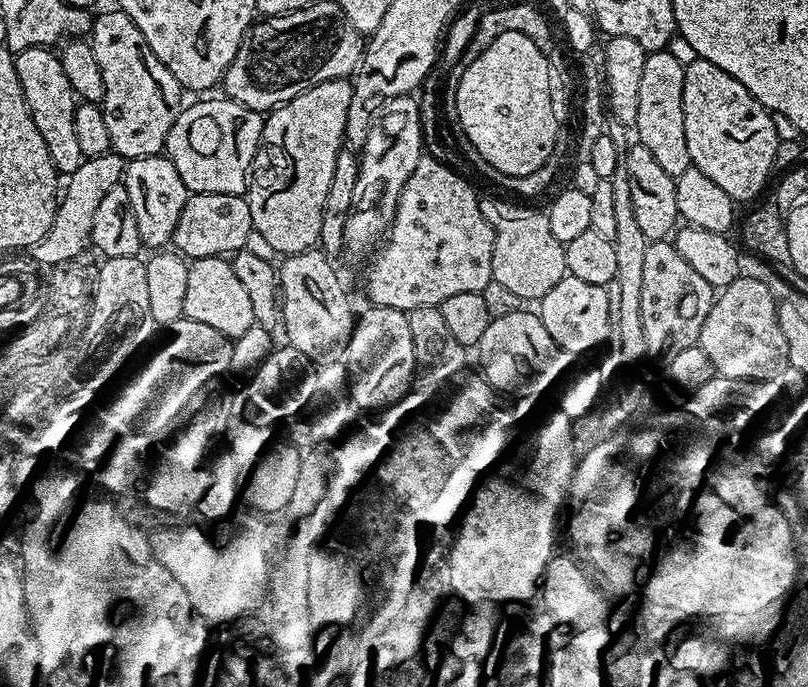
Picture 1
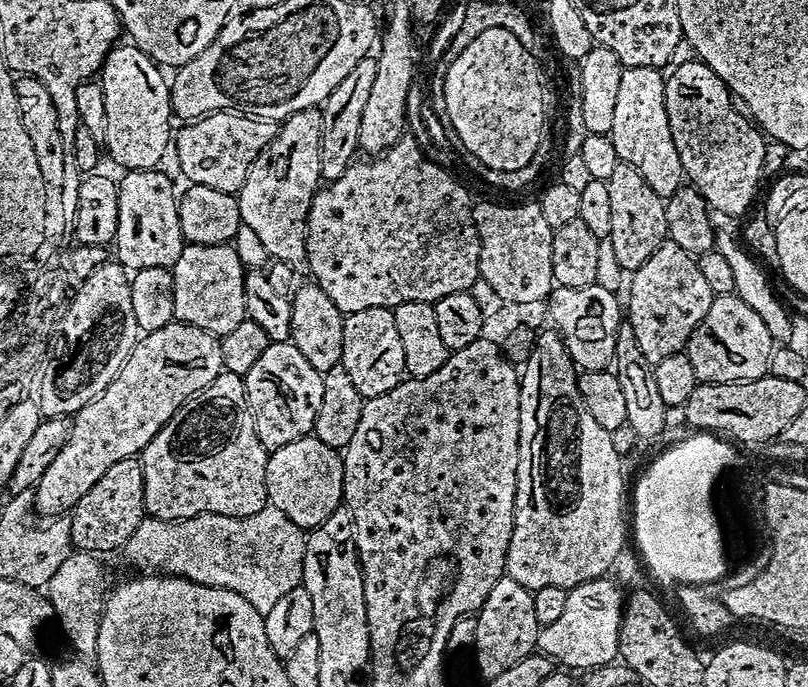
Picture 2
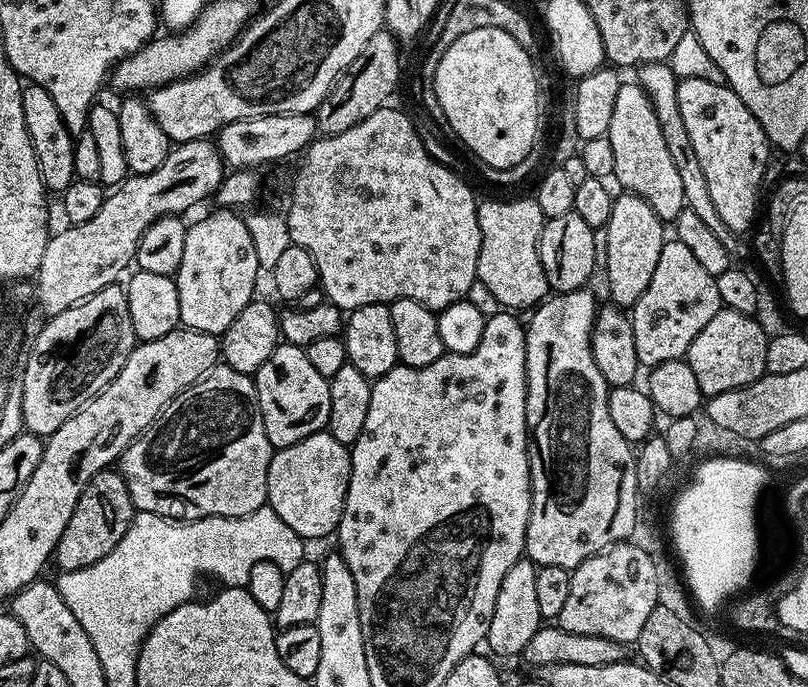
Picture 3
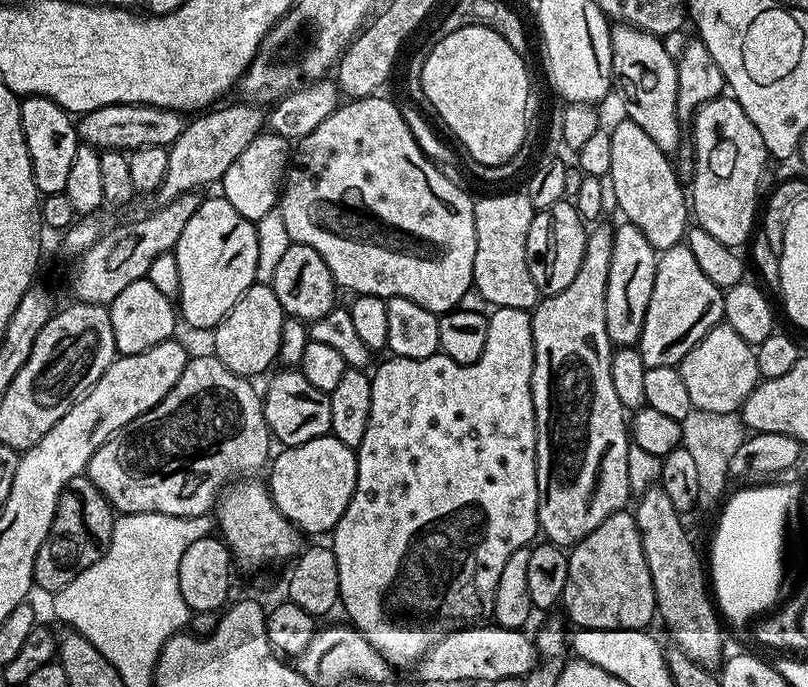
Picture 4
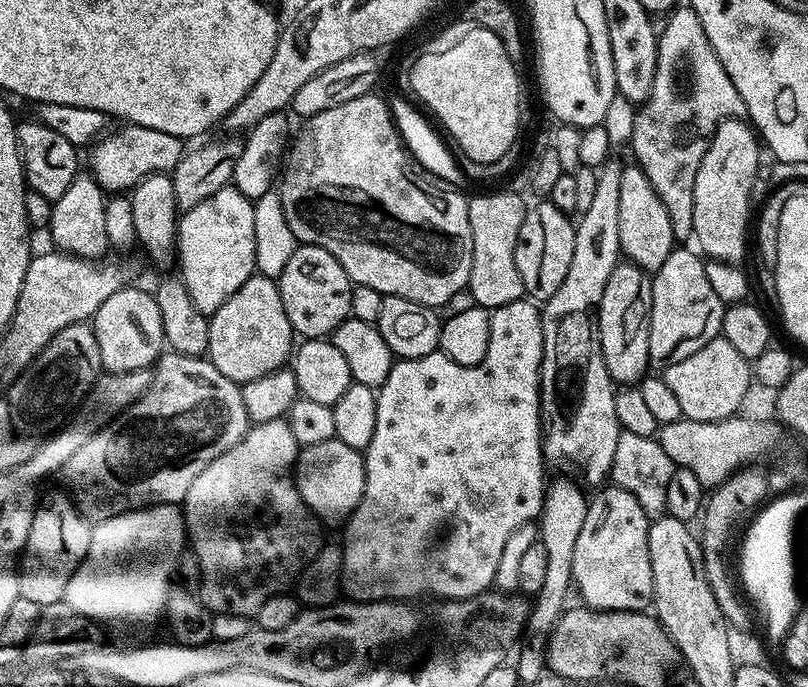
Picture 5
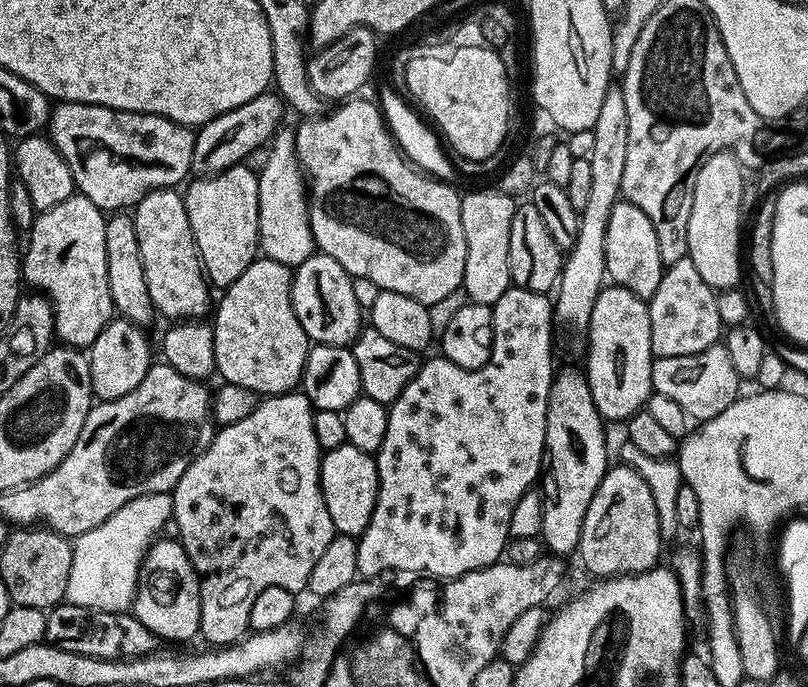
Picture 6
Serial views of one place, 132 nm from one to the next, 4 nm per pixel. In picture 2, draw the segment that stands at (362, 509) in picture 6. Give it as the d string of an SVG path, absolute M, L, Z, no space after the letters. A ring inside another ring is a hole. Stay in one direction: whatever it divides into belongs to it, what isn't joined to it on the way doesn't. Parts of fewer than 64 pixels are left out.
M309 434L294 442L286 442L286 446L269 451L266 462L266 490L268 503L273 508L282 510L290 522L294 522L302 530L318 527L336 508L341 507L344 499L344 457L337 449L326 446L316 435Z

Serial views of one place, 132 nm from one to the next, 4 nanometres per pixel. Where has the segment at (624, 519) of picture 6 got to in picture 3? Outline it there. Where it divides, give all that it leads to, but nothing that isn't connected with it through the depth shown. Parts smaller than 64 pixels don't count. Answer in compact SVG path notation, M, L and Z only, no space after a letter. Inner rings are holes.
M631 542L612 544L571 569L570 595L555 623L570 634L594 634L625 646L637 643L642 626L658 605L653 553Z

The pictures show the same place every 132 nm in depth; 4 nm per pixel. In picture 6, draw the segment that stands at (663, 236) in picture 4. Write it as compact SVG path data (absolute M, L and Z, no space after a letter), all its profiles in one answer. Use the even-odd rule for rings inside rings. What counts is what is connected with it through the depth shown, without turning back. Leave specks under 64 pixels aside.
M619 199L610 210L610 222L606 230L606 266L607 279L615 287L630 290L646 301L652 299L658 282L662 282L666 259L660 253L662 239L656 233L654 223L639 209L638 205L626 199Z

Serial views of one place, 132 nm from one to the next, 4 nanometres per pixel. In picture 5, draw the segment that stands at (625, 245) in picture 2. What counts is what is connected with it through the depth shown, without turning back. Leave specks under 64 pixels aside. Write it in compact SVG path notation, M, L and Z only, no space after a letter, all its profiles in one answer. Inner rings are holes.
M621 262L616 265L606 290L602 290L600 345L606 370L613 385L632 386L644 379L650 365L650 314L652 313L652 281L638 265Z

